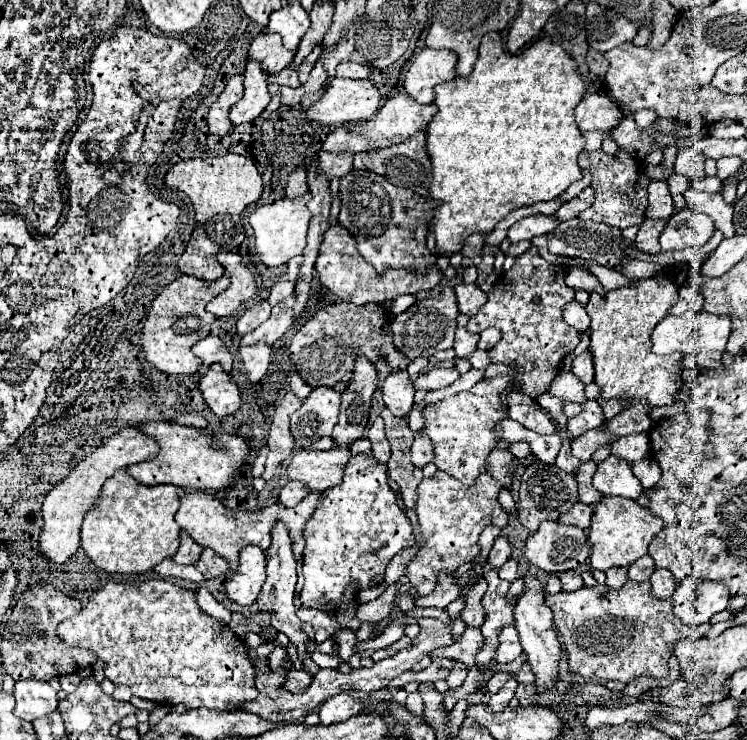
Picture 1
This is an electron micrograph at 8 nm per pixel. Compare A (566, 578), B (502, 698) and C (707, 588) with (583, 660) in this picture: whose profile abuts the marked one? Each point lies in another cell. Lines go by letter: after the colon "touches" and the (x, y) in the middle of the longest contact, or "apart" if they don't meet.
A: touches (571, 591)
B: apart
C: touches (681, 619)

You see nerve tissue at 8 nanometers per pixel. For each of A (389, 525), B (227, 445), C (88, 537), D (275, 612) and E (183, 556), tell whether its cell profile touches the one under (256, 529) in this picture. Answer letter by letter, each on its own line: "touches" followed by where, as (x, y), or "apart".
A: touches (306, 524)
B: touches (198, 490)
C: touches (177, 511)
D: touches (289, 537)
E: touches (192, 538)

